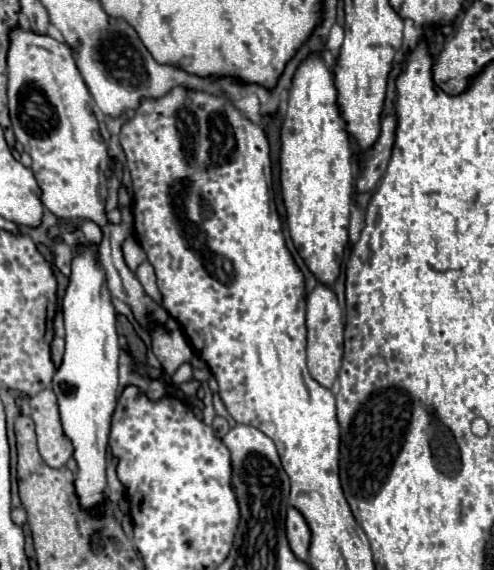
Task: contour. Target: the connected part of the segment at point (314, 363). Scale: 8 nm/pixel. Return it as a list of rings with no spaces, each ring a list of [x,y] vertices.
[[[319,284],[307,296],[307,368],[313,380],[331,388],[337,380],[343,358],[343,316],[337,296],[331,288]]]

